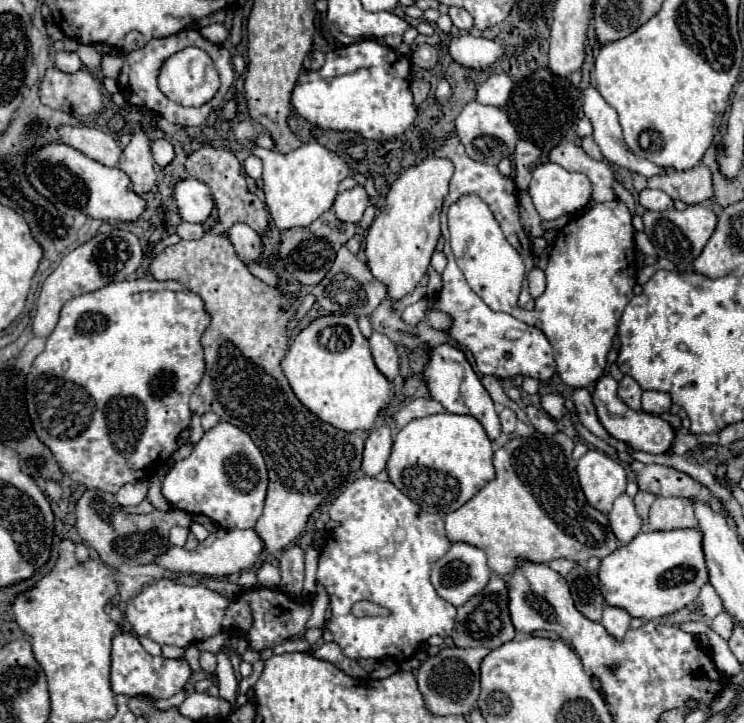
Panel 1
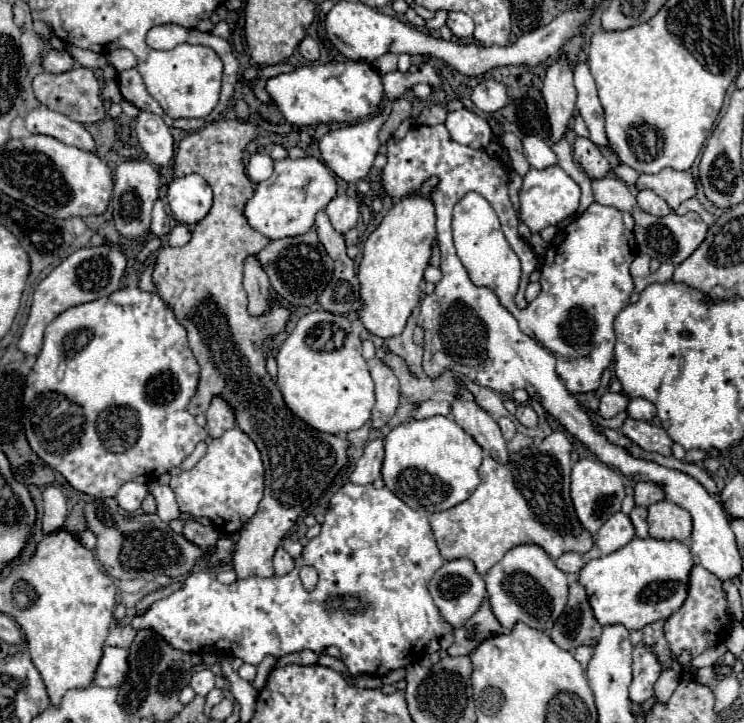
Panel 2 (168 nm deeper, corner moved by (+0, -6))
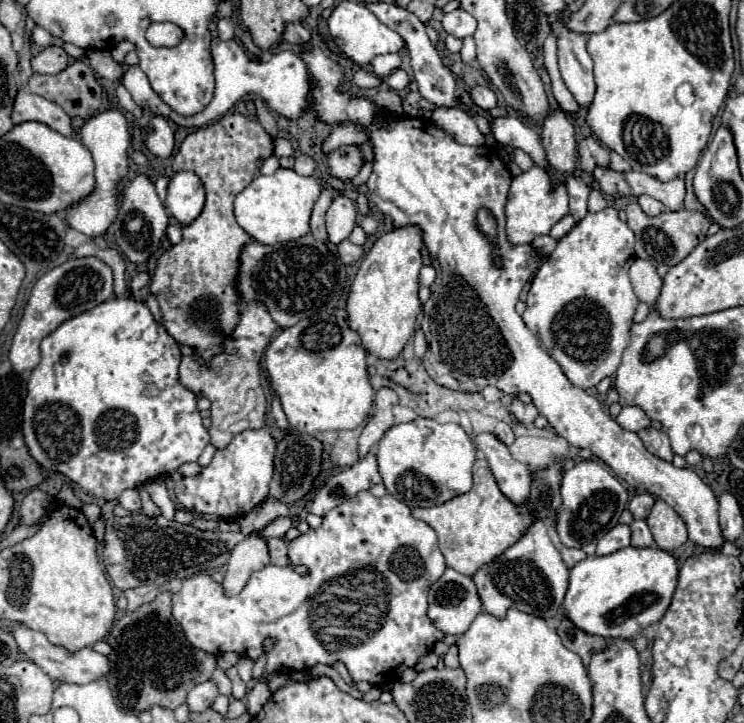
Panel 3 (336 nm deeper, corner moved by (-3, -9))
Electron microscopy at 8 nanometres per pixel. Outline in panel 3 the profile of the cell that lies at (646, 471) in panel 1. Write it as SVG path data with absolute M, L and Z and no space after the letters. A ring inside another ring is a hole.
M649 493L635 495L635 497L629 501L629 511L631 511L633 519L647 519L653 503L655 503L655 497L649 495Z

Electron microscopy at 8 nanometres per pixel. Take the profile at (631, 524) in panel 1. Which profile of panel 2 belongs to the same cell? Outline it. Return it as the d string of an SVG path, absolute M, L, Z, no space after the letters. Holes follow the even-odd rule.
M616 512L598 530L596 546L600 548L602 554L612 554L612 552L624 548L632 538L634 538L632 520L624 512Z

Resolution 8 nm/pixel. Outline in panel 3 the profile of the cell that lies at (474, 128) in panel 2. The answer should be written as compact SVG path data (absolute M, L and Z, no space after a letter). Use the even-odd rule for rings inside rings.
M435 107L431 121L443 131L447 131L457 143L475 147L483 145L483 133L479 131L477 123L459 107Z

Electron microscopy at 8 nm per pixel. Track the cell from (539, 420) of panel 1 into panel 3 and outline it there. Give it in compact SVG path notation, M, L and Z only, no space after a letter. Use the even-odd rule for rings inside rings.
M515 397L513 403L511 403L511 413L513 413L523 425L531 425L533 419L539 415L533 403L527 403L527 405L525 405L525 403L521 403L517 397Z

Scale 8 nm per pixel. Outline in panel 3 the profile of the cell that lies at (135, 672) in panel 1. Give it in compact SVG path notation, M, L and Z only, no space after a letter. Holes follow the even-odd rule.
M19 625L19 627L13 629L11 633L13 633L13 637L15 637L15 641L17 641L19 649L21 649L21 653L25 653L27 659L31 659L33 663L37 663L37 665L39 665L51 679L55 679L55 681L65 681L65 683L83 685L83 683L95 681L95 679L99 679L99 677L103 677L103 675L109 673L109 661L107 661L107 657L101 655L101 653L95 653L95 651L89 649L89 647L71 653L71 651L67 651L67 649L61 647L61 645L49 643L49 639L47 639L41 631L33 631L33 629L25 627L25 625Z

